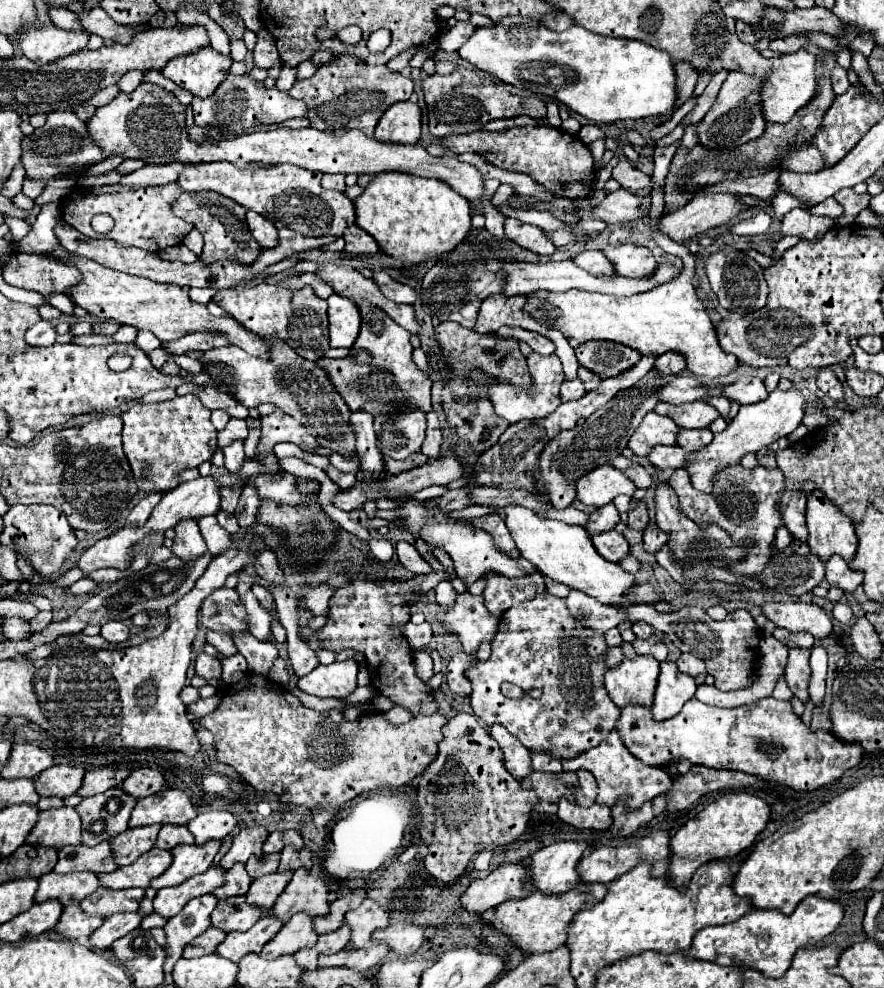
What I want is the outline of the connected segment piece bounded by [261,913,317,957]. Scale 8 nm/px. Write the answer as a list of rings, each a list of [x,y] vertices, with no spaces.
[[[295,913],[283,929],[263,947],[263,957],[281,957],[285,953],[295,953],[301,947],[313,947],[317,943],[317,933],[313,929],[313,917],[307,913]]]

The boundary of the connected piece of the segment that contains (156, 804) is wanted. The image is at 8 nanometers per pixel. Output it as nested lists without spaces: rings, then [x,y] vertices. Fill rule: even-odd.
[[[165,787],[155,795],[149,795],[145,799],[139,799],[137,807],[131,813],[131,827],[143,827],[143,825],[165,825],[165,823],[177,823],[187,825],[193,817],[197,817],[199,809],[193,805],[191,797],[181,789]]]

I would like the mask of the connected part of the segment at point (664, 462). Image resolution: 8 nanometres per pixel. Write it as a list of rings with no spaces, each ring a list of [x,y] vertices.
[[[655,445],[647,453],[647,461],[657,469],[685,469],[693,453],[681,445]]]

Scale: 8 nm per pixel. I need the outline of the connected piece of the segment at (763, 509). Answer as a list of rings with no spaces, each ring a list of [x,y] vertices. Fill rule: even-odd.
[[[755,467],[755,469],[721,469],[713,475],[713,491],[701,493],[691,485],[689,473],[675,471],[669,479],[669,485],[679,497],[679,509],[689,519],[697,523],[715,523],[725,529],[733,541],[745,545],[745,541],[755,541],[749,547],[747,559],[735,565],[735,571],[741,575],[755,575],[763,569],[765,561],[771,555],[771,543],[775,539],[777,527],[783,523],[779,513],[779,497],[783,491],[783,473],[779,469]]]

